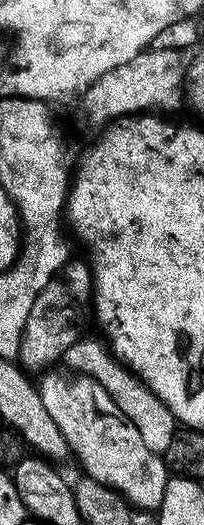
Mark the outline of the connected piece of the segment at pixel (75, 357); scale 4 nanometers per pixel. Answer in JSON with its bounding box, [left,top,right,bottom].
[64,338,176,454]

